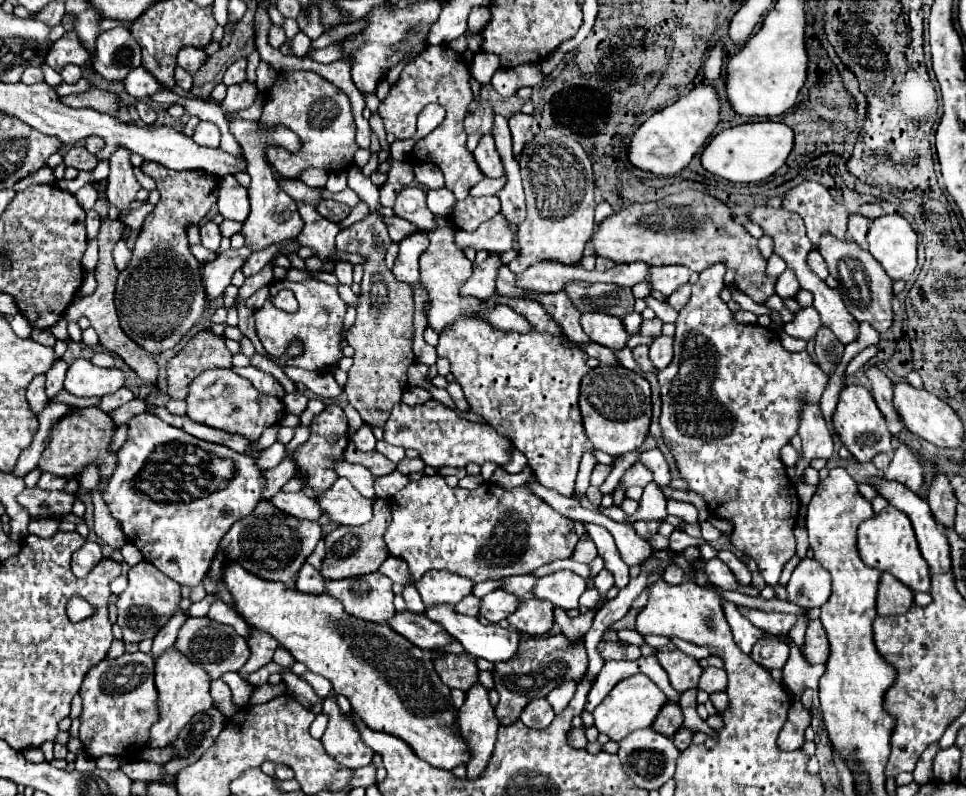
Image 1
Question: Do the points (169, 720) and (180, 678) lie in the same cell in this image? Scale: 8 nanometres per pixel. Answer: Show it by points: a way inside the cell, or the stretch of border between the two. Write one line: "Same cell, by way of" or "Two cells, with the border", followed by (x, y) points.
Same cell, by way of (175, 716)

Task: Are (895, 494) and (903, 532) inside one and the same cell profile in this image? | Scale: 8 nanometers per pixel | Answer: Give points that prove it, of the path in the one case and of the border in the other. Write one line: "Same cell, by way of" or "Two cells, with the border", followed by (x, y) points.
Two cells, with the border (889, 505), (895, 506), (904, 514), (907, 514), (908, 518), (912, 521), (920, 552), (928, 563), (931, 575)

